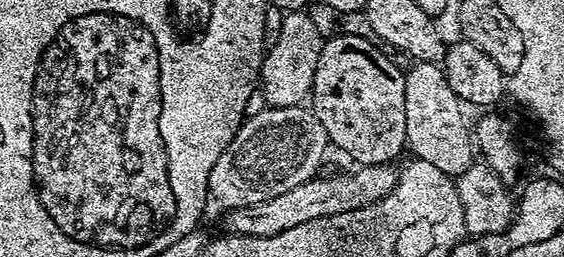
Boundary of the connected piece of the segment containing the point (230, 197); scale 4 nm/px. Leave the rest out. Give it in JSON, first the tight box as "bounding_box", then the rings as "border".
{"bounding_box":[207,104,329,208],"border":[[[303,104],[264,108],[261,112],[257,112],[257,116],[242,119],[239,131],[233,136],[225,152],[217,156],[217,164],[213,164],[209,172],[207,193],[214,201],[216,198],[223,208],[258,204],[270,200],[281,192],[288,192],[289,189],[316,177],[320,173],[319,165],[322,164],[327,150],[329,151],[327,133],[322,124],[315,119],[314,110]]]}

